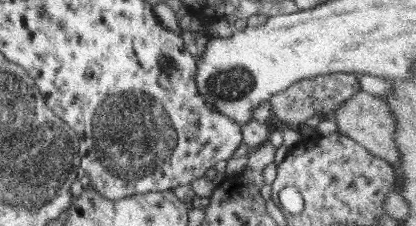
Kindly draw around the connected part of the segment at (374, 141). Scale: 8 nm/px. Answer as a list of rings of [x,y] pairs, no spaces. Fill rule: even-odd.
[[[359,91],[351,98],[348,98],[334,112],[337,132],[356,141],[362,145],[370,154],[384,159],[390,166],[396,167],[400,164],[400,155],[394,143],[396,134],[396,118],[393,111],[389,108],[389,103],[384,98],[374,97],[364,91]]]

